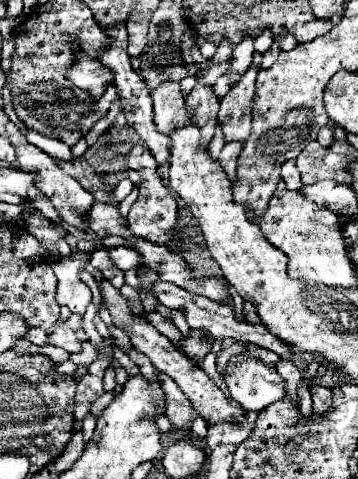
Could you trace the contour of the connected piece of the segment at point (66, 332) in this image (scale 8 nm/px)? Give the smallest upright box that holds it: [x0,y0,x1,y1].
[47,314,81,352]

